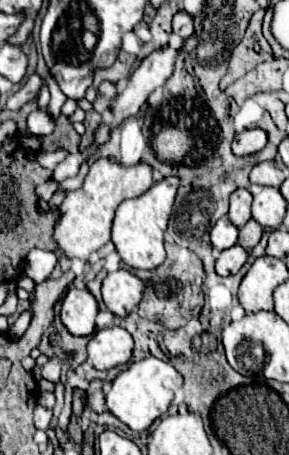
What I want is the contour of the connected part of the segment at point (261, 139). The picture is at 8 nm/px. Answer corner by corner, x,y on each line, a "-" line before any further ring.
245,129
235,135
233,139
233,153
235,155
253,155
267,145
267,133
263,129

